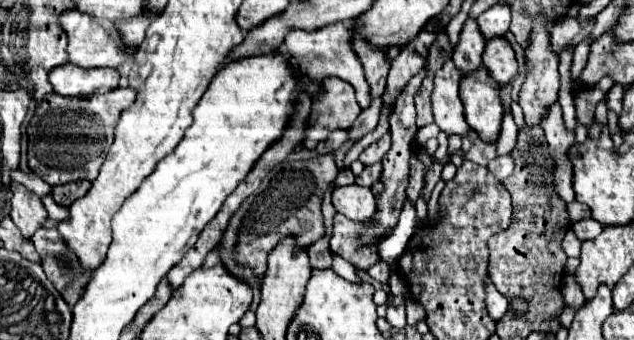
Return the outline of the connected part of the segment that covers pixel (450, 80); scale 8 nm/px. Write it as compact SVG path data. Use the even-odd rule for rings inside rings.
M451 59L435 73L435 89L431 93L435 123L447 135L465 135L469 125L463 115L463 103L459 99L461 71L451 63Z

